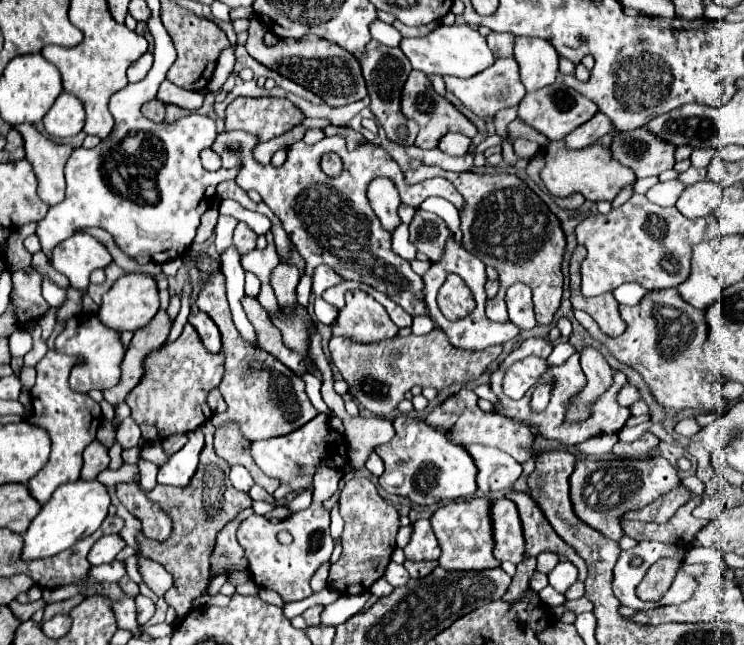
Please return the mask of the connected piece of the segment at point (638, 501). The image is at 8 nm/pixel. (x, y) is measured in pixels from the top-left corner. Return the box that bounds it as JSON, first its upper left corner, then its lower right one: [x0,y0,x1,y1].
[570,457,680,541]

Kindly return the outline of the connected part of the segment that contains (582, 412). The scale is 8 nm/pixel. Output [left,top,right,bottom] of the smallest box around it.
[566,347,612,423]

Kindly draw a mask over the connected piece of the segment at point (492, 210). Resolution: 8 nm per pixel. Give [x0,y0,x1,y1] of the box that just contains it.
[406,165,564,325]

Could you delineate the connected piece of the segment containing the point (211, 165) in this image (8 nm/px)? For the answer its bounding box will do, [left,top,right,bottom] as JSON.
[200,149,221,171]

